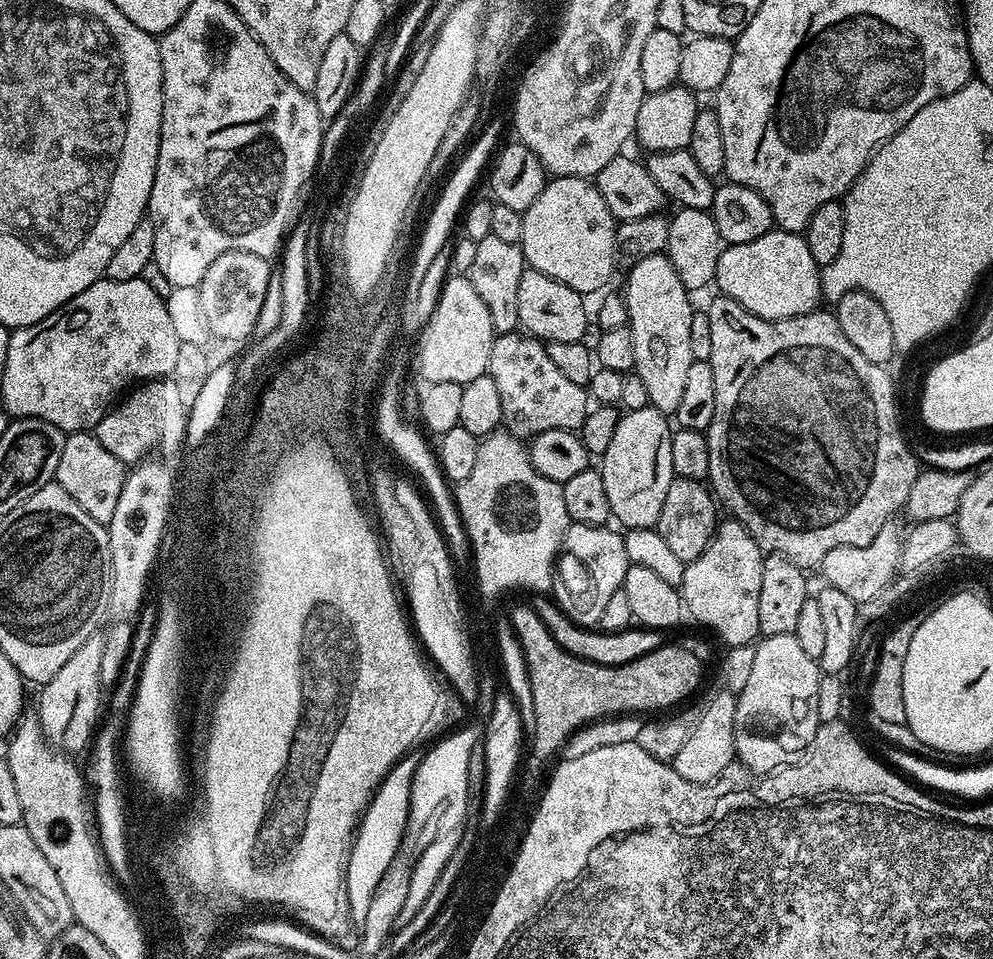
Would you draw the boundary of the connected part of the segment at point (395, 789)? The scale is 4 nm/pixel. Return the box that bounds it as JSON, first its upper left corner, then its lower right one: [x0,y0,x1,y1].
[346,754,421,922]

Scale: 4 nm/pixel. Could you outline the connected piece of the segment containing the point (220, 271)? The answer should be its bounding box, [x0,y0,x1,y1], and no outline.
[200,250,274,340]

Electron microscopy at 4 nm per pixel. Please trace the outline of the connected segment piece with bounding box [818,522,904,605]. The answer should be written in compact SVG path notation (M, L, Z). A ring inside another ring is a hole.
M892 522L884 524L882 530L878 530L874 542L866 546L838 546L827 552L818 565L818 571L824 575L823 583L827 587L842 590L842 594L846 594L846 598L850 598L856 605L873 598L900 568L900 551L904 549L904 541L902 532L894 525Z

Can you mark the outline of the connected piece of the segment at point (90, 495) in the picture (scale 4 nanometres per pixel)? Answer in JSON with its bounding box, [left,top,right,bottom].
[55,431,126,526]

